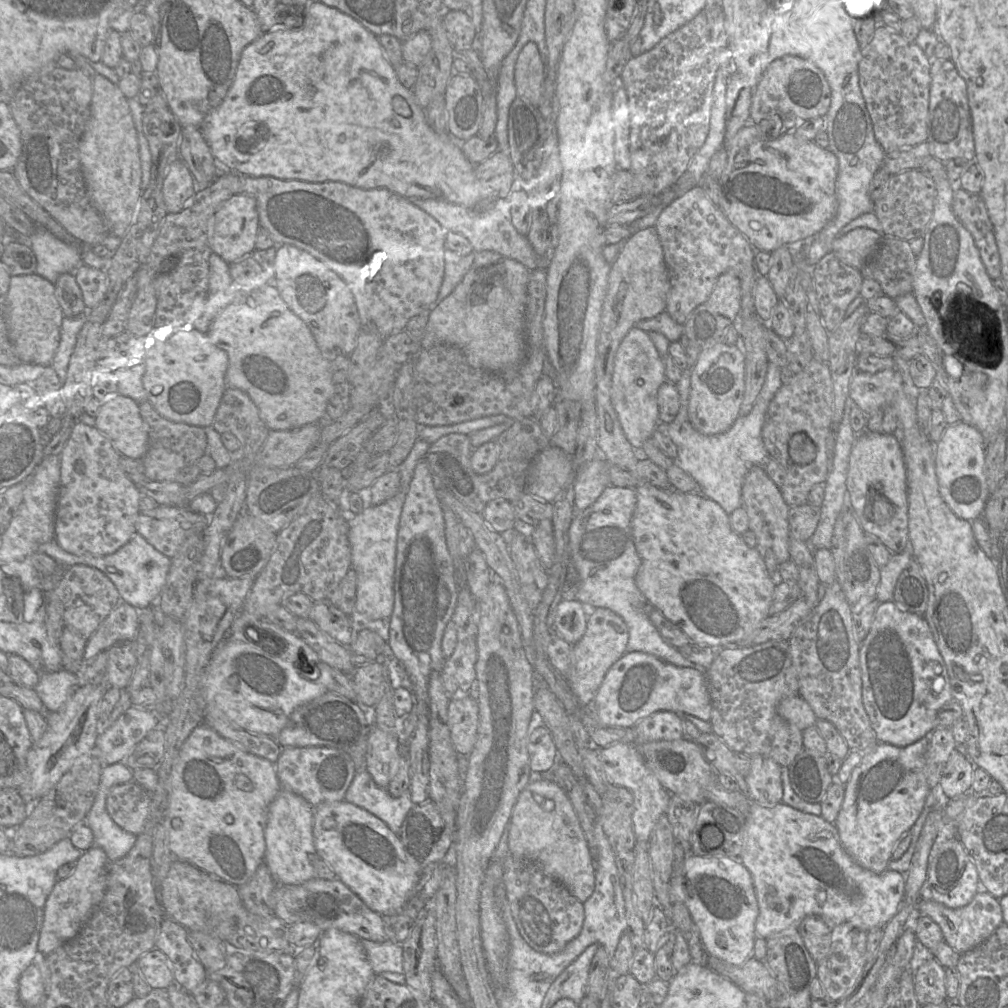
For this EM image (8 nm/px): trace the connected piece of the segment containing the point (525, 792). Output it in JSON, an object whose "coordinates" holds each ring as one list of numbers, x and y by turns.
{"coordinates":[[537,780,521,791,508,823,508,847,515,858,538,864,580,902,584,903,594,892,594,860,573,805,557,783]]}

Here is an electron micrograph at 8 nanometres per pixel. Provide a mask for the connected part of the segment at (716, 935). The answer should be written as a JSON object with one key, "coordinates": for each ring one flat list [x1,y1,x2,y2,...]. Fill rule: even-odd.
{"coordinates":[[689,854,671,876,670,894,672,905,680,901,688,908,709,956,733,965,754,956,759,907,752,876,739,859]]}

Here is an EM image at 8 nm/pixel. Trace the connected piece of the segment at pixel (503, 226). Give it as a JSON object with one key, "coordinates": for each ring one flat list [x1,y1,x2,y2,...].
{"coordinates":[[412,199,412,202,432,216,445,230,462,233,474,251,490,250,521,262,527,269,546,269,548,257,536,254,526,235,520,234,513,226,511,215,504,200,485,201,479,208,466,208,440,199]]}

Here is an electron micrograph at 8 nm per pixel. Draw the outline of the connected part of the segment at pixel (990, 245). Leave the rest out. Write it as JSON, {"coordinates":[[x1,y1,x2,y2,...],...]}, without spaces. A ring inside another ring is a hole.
{"coordinates":[[954,183,951,207,957,219,972,235,990,278,1001,277,994,228,981,194,965,190,959,183]]}

